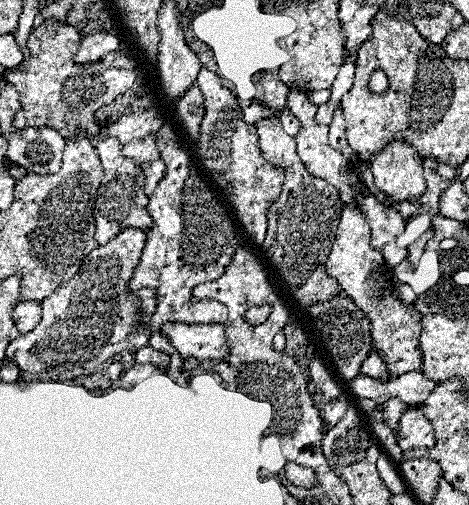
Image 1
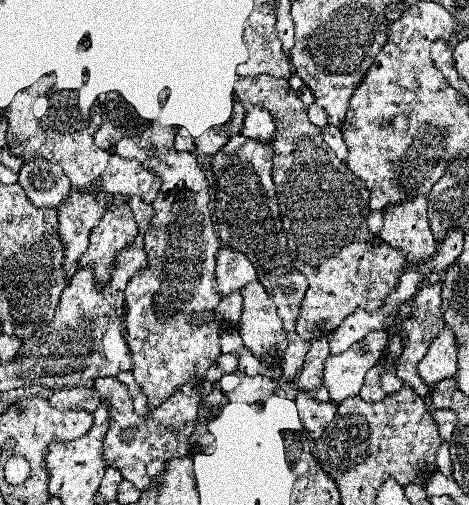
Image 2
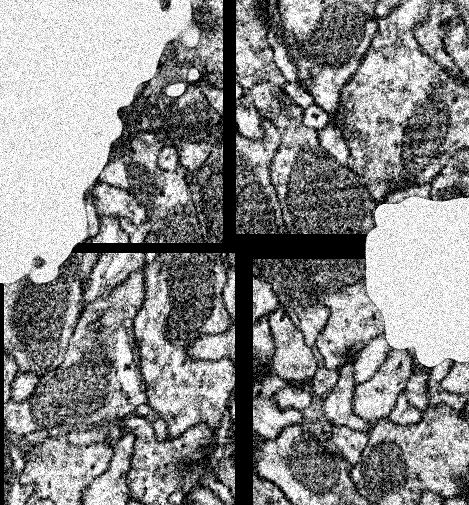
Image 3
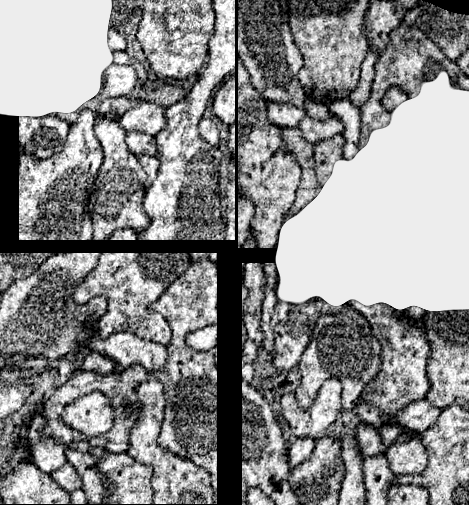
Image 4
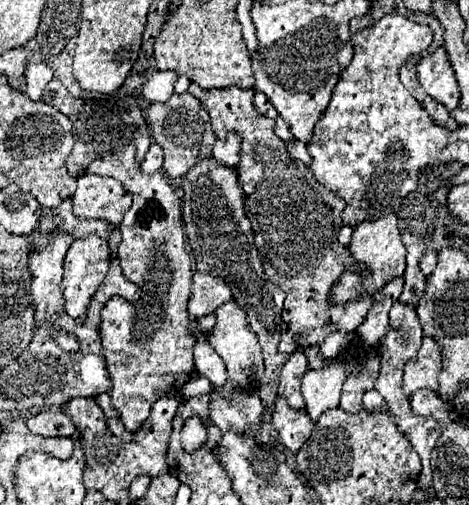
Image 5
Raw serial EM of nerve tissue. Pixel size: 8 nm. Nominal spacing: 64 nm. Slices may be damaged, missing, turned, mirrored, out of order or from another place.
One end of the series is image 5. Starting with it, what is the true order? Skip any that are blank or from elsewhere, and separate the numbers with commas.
5, 2, 3, 1, 4

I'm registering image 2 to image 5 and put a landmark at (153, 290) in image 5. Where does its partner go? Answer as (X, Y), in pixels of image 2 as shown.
(179, 272)

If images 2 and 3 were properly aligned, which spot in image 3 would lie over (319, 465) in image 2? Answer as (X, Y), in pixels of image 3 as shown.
(358, 490)

